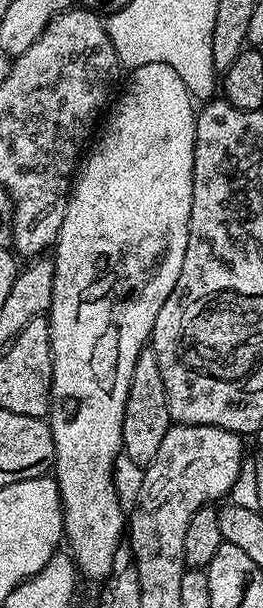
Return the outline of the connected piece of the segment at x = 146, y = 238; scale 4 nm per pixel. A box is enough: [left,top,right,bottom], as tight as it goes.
[46,64,198,579]

